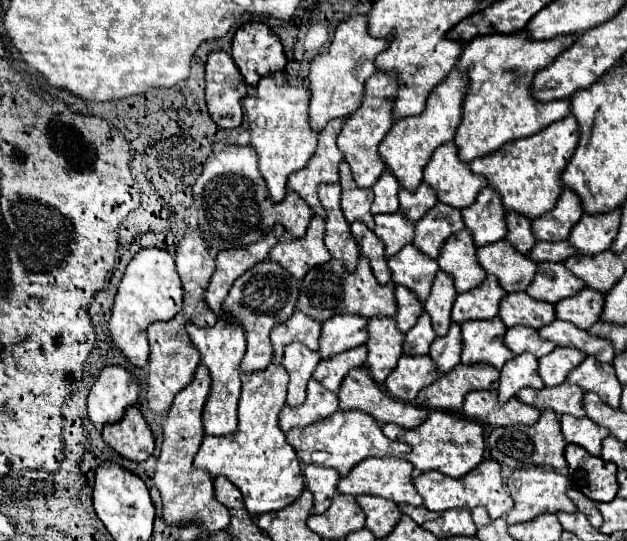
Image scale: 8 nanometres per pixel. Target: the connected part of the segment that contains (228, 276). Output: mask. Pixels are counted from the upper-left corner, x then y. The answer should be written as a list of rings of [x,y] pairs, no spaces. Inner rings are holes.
[[[269,232],[261,242],[255,242],[249,248],[223,250],[217,254],[215,274],[211,276],[211,282],[205,290],[205,302],[217,316],[221,316],[221,304],[227,298],[227,292],[233,286],[233,282],[241,274],[245,274],[251,266],[267,260],[269,250],[277,242],[279,242],[279,236],[275,232]]]

